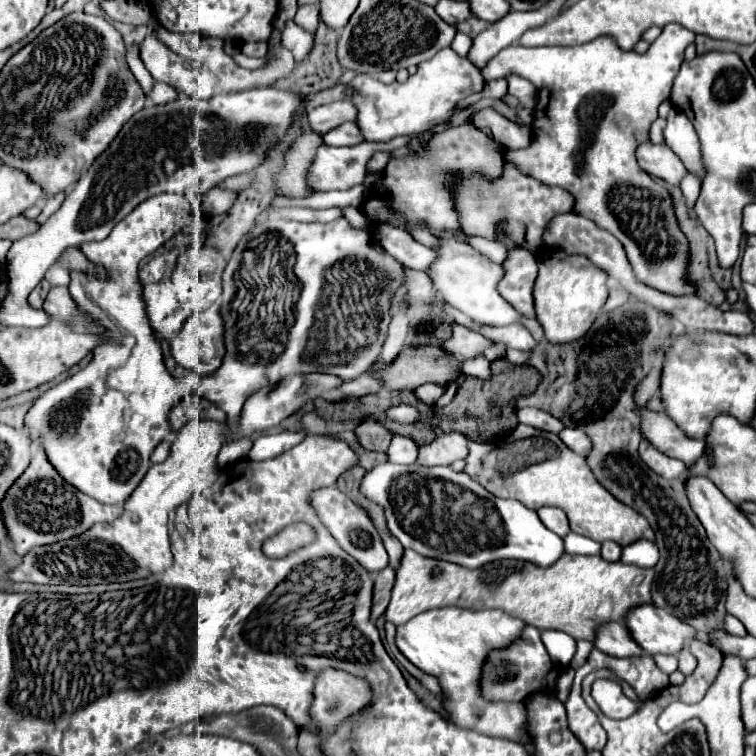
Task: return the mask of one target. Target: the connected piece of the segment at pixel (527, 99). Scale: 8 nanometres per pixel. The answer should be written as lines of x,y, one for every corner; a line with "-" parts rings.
516,75
508,77
508,93
518,97
520,107
536,107
536,87

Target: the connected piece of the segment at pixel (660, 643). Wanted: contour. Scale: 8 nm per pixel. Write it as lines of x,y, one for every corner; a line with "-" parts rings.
652,603
634,607
634,611
626,615
624,623
632,639
648,655
676,655
684,647
686,639
696,637
694,627
678,621
674,615
662,611
660,607
654,607

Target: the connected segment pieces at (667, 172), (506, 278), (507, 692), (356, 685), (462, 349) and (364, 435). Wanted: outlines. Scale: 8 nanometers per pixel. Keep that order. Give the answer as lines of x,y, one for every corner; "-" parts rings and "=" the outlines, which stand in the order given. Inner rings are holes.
640,143
636,147
636,159
646,173
656,175
672,185
678,185
686,173
684,163
678,159
678,155
674,155
674,151
670,151
670,147
666,147
666,143
=
520,247
508,251
506,261
502,263
506,275
502,275
502,283
498,283
498,293
512,303
512,307
524,317
534,317
534,299
532,287
538,273
536,257
=
526,625
522,635
510,643
510,647
504,647
504,649
494,649
490,651
490,655
486,657
486,663
482,665
482,679
480,679
480,691
482,691
482,697
486,701
508,701
508,703
518,703
518,701
524,701
530,693
534,691
544,691
546,687
552,691
554,687
550,687
550,679
552,679
552,673
554,673
554,663
550,661
548,657
548,651
544,647
544,643
540,641
540,629
532,627
532,625
=
326,669
316,679
314,705
310,713
312,719
316,719
320,727
330,733
346,715
360,711
368,701
370,687
366,681
360,681
346,671
=
452,323
450,331
452,331
452,335
448,339
440,341
440,347
444,351
450,351
450,355
464,355
468,359
474,359
488,345
488,339
482,337
478,331
472,331
458,323
=
366,419
356,427
356,437
358,437
358,443
368,451
386,451
390,445
392,433
384,429
380,423

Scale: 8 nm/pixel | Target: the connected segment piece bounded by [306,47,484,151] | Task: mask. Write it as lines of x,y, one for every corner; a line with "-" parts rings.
450,47
438,51
434,59
418,65
418,71
408,77
406,83
390,83
384,85
370,75
356,75
346,85
334,85
316,95
306,97
306,107
318,107
326,103
334,103
334,99
354,99
354,107
358,107
356,125
360,127
366,141
390,141
394,137
406,135
410,137
410,151
418,151
426,139
432,135
436,125
448,123
456,111
460,99
480,93
484,88
484,78
480,70
468,59
458,57

